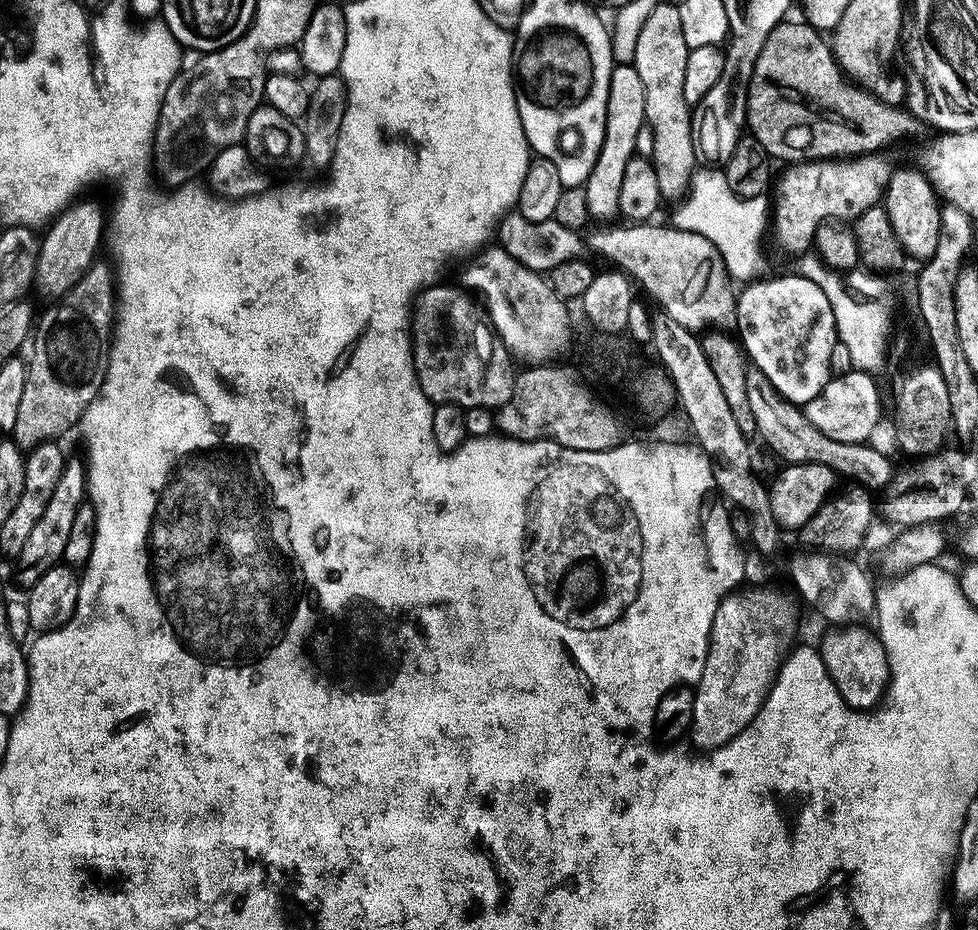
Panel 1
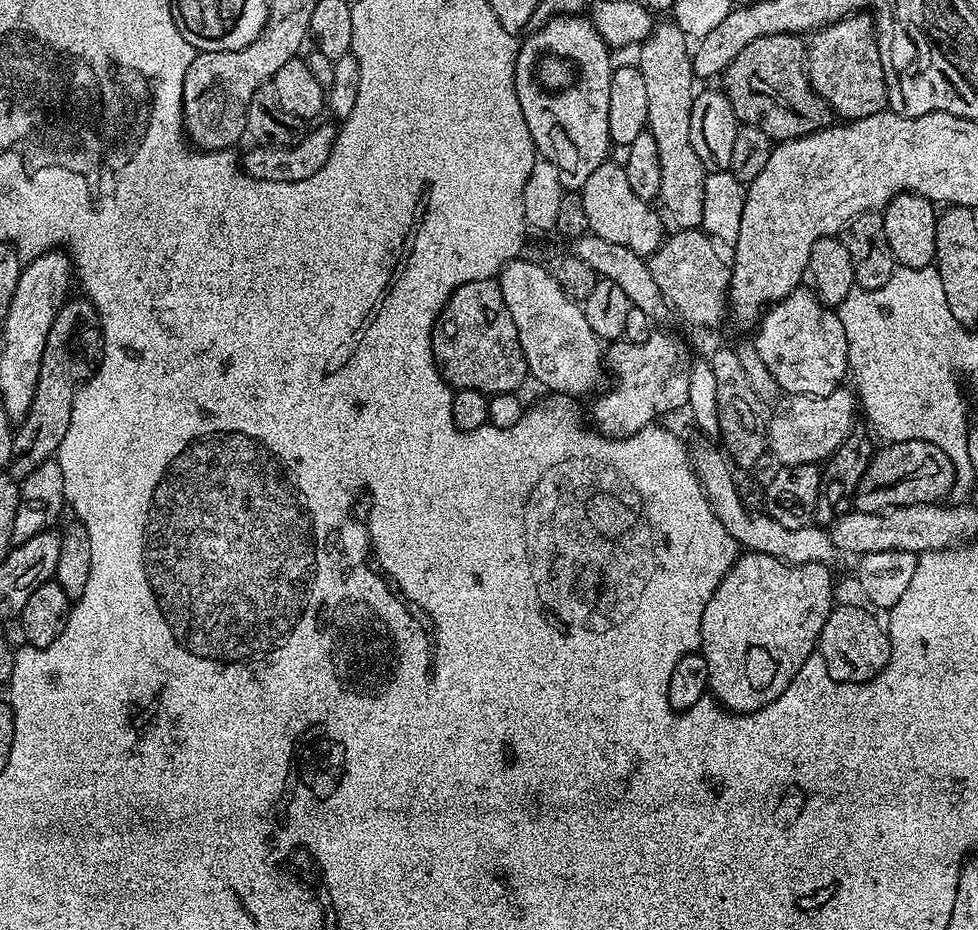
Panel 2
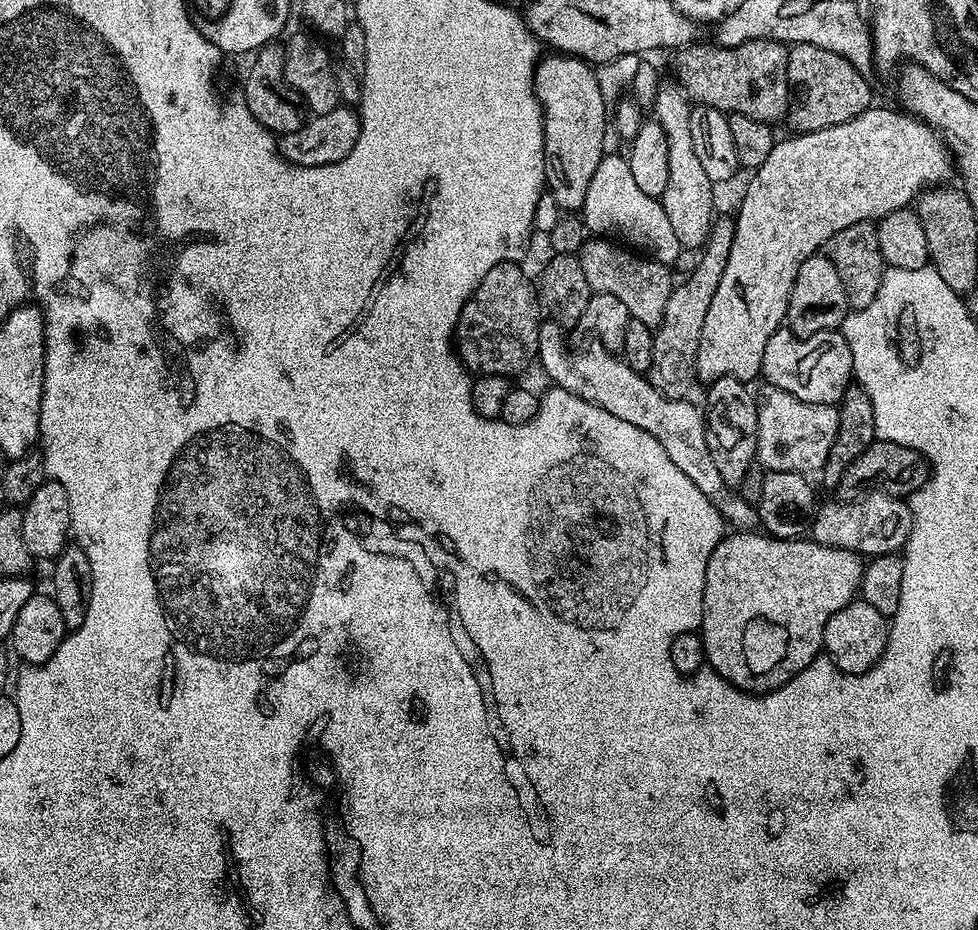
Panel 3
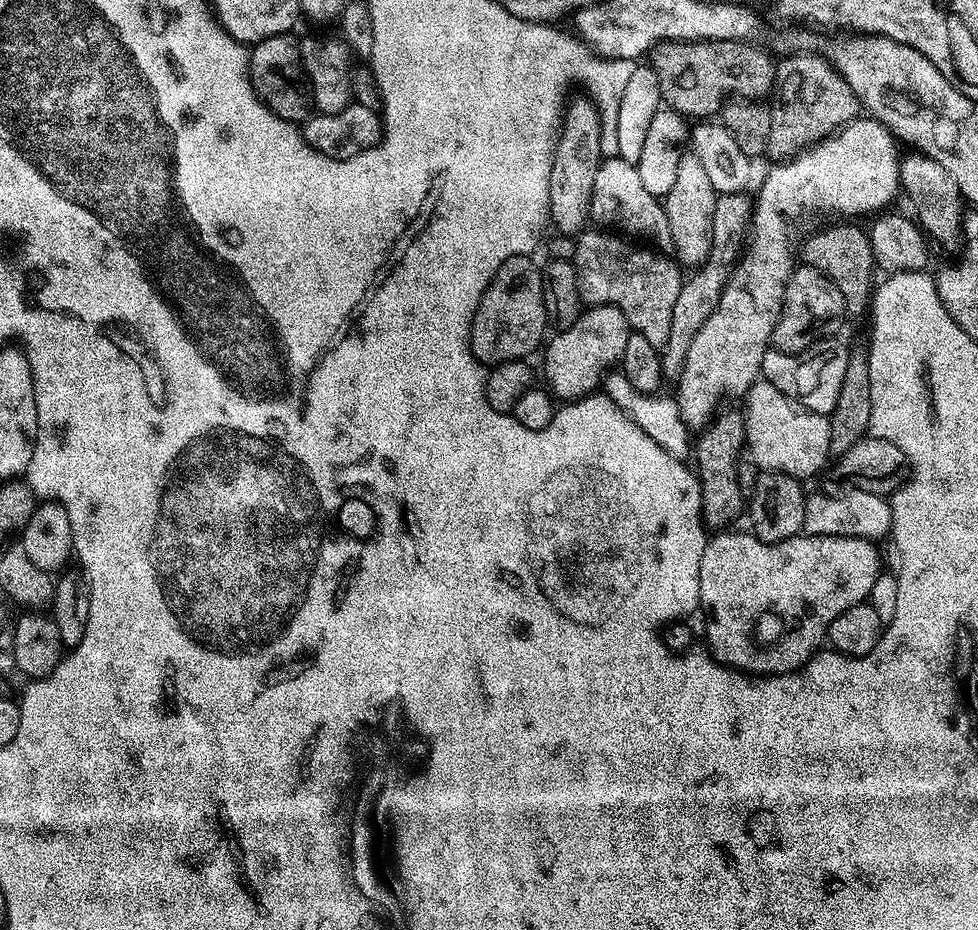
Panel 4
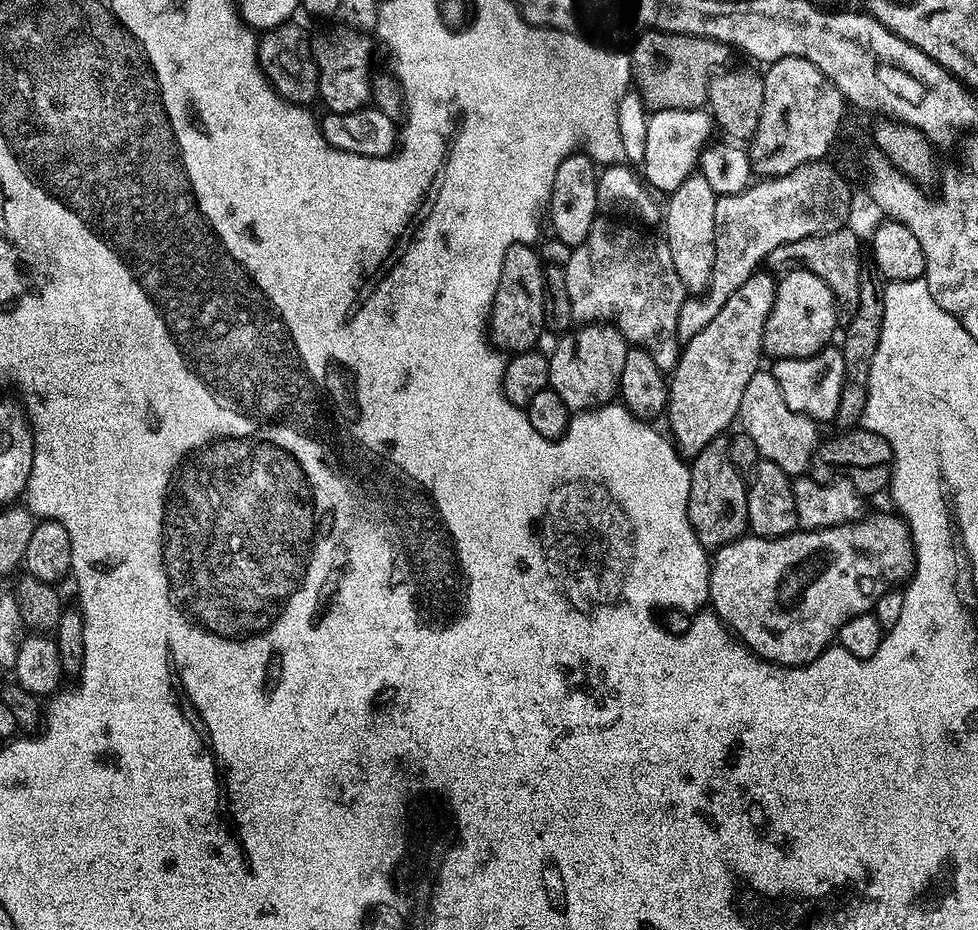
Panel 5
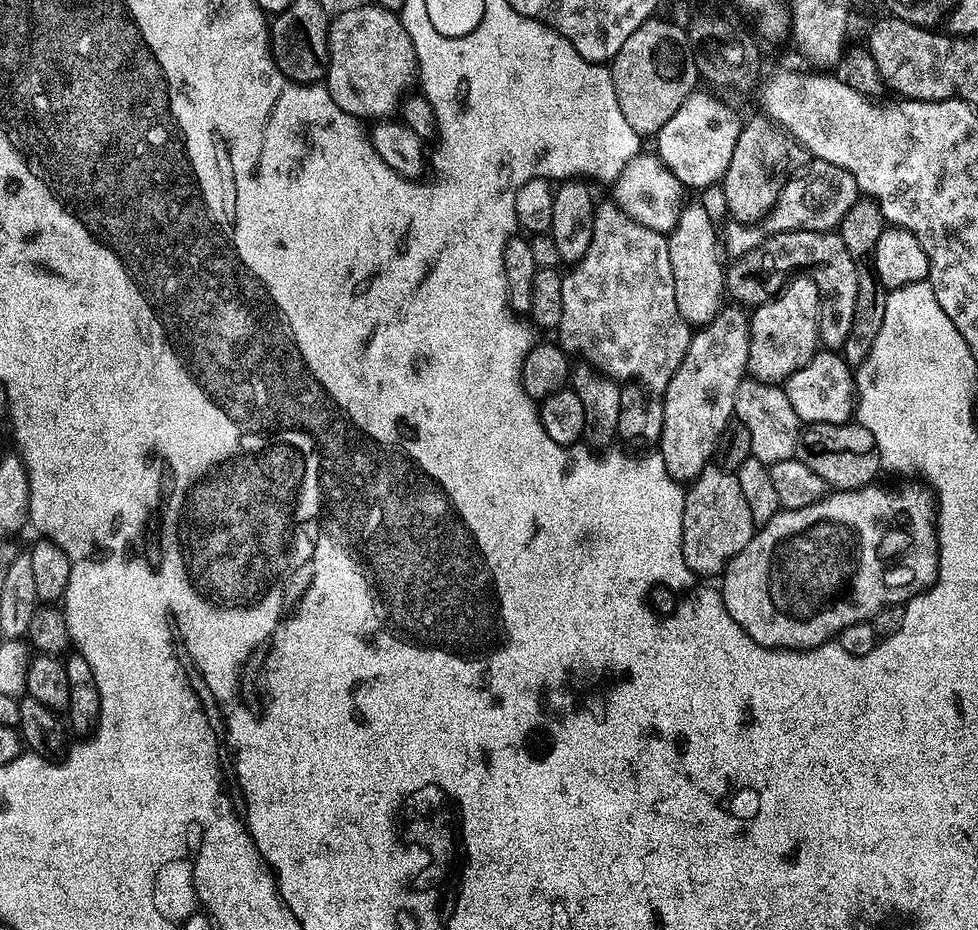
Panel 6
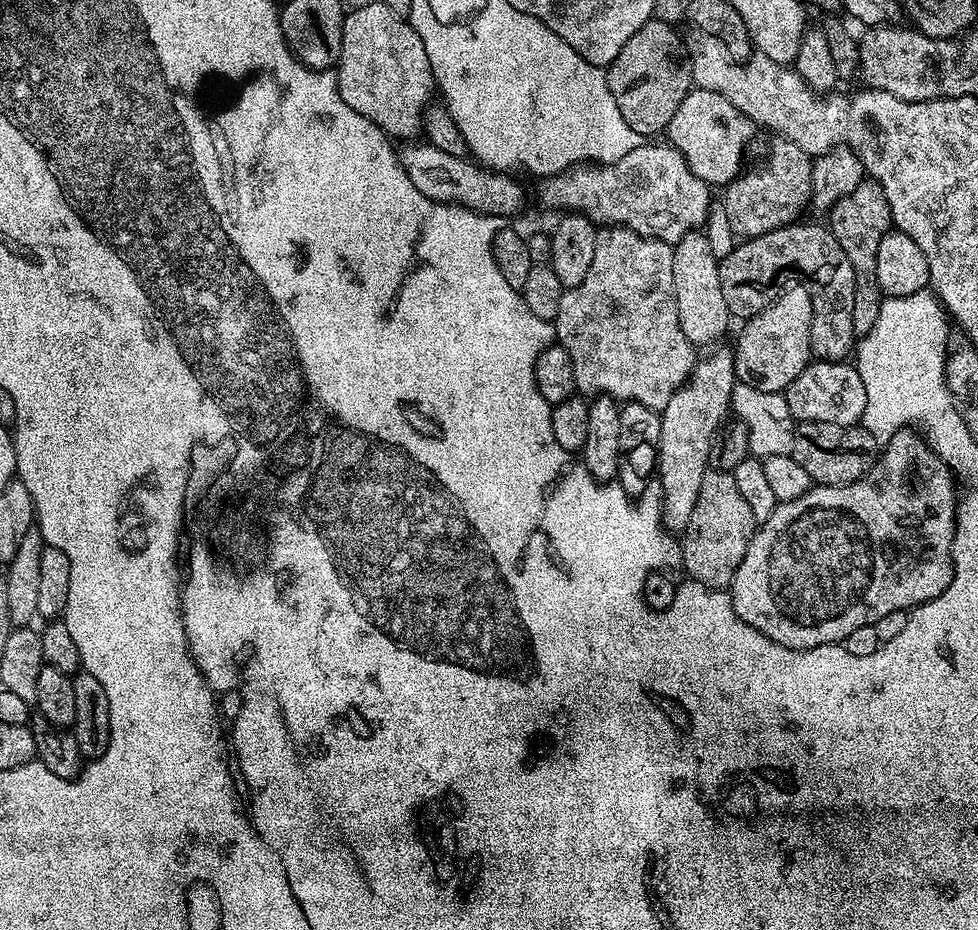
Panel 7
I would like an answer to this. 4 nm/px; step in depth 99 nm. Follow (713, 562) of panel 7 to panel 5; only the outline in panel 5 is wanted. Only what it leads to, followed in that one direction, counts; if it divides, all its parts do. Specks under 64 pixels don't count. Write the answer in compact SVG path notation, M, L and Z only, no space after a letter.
M728 436L714 438L714 442L707 444L697 456L691 457L690 467L688 517L698 542L707 550L715 550L740 539L748 532L748 489L745 477L736 469L734 462L730 462Z

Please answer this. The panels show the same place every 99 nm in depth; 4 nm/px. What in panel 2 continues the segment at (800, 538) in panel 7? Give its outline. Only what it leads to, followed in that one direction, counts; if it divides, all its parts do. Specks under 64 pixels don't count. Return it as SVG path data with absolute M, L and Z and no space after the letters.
M745 551L737 555L736 561L732 563L732 568L724 575L720 584L714 590L710 602L706 602L706 610L702 614L702 626L700 627L700 647L699 651L706 658L708 663L708 686L711 695L717 704L728 709L729 712L737 714L751 714L757 712L759 708L766 707L778 694L790 686L792 679L798 674L798 670L817 651L822 634L822 626L826 626L826 618L832 613L834 607L833 587L834 577L828 573L830 570L827 563L811 564L790 564L772 557L770 554Z

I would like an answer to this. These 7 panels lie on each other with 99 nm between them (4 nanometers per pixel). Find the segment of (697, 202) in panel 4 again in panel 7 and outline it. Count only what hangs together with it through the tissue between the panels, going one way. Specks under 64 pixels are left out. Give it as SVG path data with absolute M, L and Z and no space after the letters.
M700 230L687 232L674 245L672 253L674 254L674 302L678 306L678 323L682 326L682 334L686 334L686 338L693 346L700 346L700 344L715 345L719 341L716 339L728 328L730 313L726 306L726 297L722 295L722 282L718 282L720 265L710 252L710 245L705 233Z

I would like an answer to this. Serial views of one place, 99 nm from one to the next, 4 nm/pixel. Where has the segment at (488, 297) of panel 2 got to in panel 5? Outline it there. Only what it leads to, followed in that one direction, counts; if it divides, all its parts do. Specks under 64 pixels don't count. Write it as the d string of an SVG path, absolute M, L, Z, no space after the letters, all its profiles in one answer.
M531 243L512 244L502 258L502 274L494 294L490 317L490 339L504 354L530 352L537 347L540 335L545 335L544 270L545 263Z

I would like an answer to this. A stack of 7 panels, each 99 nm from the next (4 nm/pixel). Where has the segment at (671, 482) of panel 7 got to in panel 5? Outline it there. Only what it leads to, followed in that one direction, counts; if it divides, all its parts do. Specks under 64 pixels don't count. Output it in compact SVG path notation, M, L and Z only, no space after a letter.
M764 270L756 271L730 294L718 315L681 347L680 361L667 381L666 405L667 431L681 457L697 456L714 438L725 435L739 417L746 385L762 368L762 334L776 286L777 281L771 280Z

